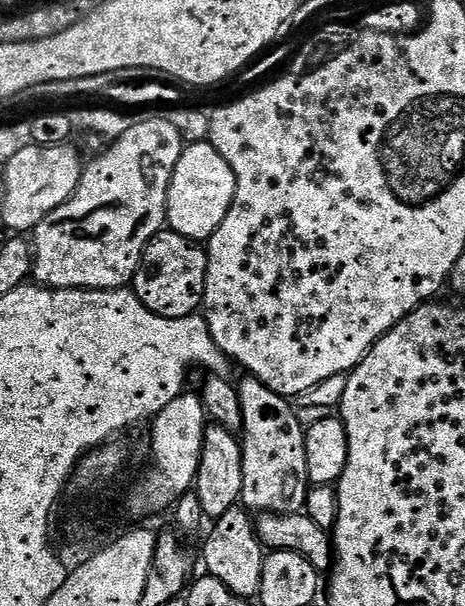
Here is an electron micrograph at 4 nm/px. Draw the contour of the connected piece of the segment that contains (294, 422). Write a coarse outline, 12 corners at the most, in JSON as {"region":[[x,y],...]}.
{"region":[[259,379],[238,385],[241,504],[301,513],[306,429]]}

